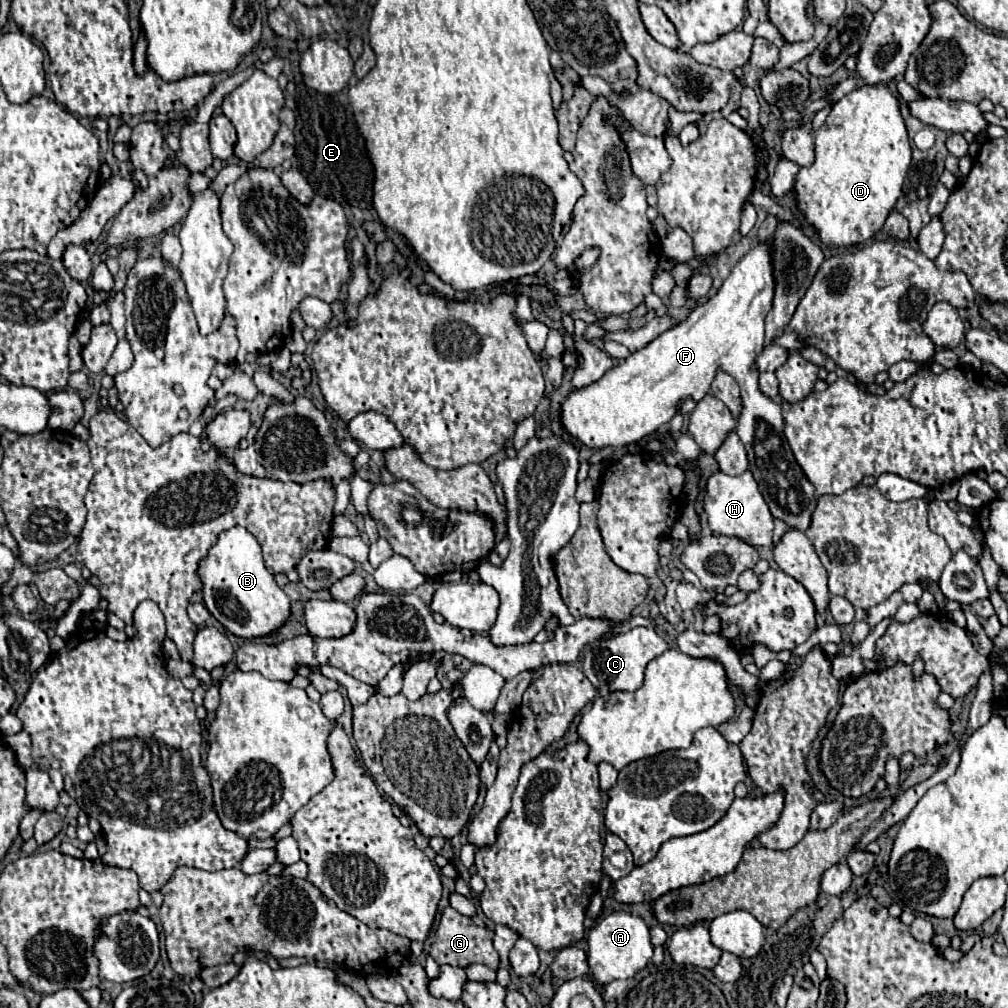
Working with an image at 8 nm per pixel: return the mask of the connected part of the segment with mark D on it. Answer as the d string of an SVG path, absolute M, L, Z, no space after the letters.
M889 85L859 87L833 105L827 121L815 131L815 163L799 169L795 183L799 209L805 213L807 221L817 227L825 245L857 245L871 239L883 227L887 215L893 211L903 191L903 181L911 165L911 153L913 149L901 115L899 97L891 91Z

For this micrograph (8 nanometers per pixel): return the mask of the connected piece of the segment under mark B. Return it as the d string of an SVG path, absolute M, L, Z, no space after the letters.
M245 527L223 531L207 555L199 561L197 575L201 581L203 603L209 613L233 635L253 639L279 629L289 617L289 597L267 571L257 539Z

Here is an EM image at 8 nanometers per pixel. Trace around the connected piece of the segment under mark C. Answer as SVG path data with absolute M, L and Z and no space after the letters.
M633 627L627 633L619 633L617 637L591 645L583 653L583 673L599 691L605 689L605 685L609 691L637 691L643 685L645 667L649 661L667 649L665 639L659 637L653 627Z

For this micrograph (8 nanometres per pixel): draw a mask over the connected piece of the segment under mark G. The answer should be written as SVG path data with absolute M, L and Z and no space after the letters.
M447 907L441 915L441 923L437 927L437 937L433 943L433 959L439 965L453 965L453 967L469 967L471 963L483 963L489 969L497 971L499 953L493 947L493 931L487 927L479 927L473 923L473 919L457 913L455 909Z

